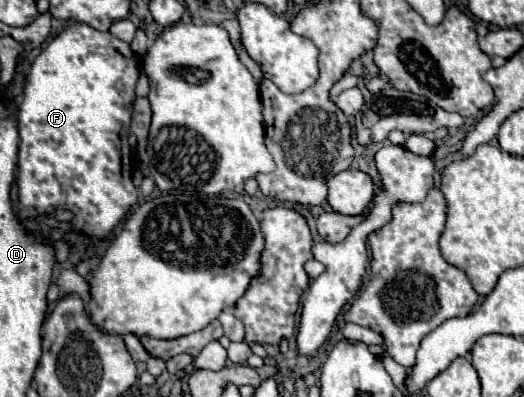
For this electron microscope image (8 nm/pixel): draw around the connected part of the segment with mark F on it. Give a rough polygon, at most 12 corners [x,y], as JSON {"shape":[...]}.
{"shape":[[84,23],[18,105],[20,217],[108,235],[138,199],[130,45]]}

